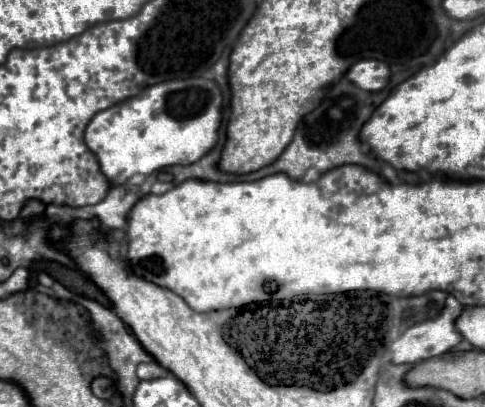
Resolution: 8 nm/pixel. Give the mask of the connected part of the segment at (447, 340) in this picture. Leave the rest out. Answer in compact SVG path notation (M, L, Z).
M449 295L445 305L439 309L437 317L429 317L429 319L423 319L423 321L411 325L389 345L389 349L393 353L391 361L393 363L419 363L419 361L425 361L425 359L431 359L431 357L437 357L437 355L451 351L463 339L457 325L455 325L455 317L459 317L459 313L463 313L463 309L465 307L453 295Z

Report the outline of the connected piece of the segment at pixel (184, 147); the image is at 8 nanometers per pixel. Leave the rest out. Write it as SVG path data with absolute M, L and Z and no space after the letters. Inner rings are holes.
M189 77L189 79L171 79L143 89L139 95L125 99L105 111L99 111L85 129L85 143L97 155L103 173L113 185L125 183L131 175L143 173L149 175L157 169L169 165L191 165L207 155L219 139L219 127L223 117L223 93L213 79L207 77Z

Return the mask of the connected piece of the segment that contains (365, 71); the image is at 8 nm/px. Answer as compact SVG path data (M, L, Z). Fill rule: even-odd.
M361 59L357 61L347 77L365 91L381 91L387 83L389 83L389 67L383 61L375 61L375 59Z

